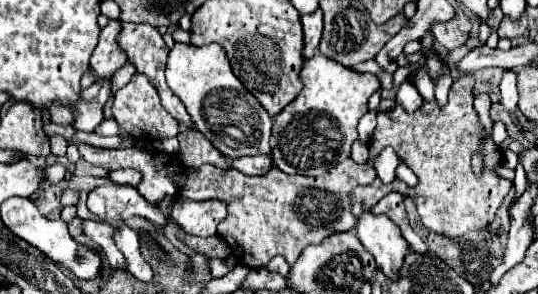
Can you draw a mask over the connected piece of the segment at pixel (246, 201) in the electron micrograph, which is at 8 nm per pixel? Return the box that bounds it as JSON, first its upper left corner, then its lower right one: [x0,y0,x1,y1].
[79,143,377,269]

